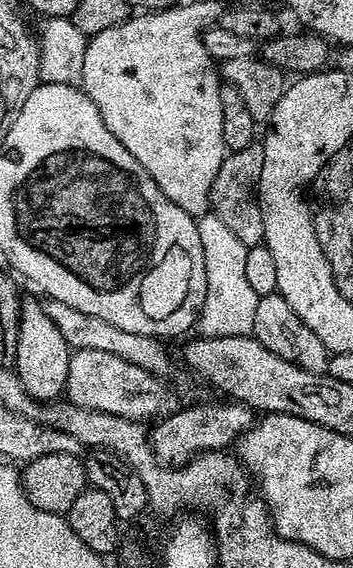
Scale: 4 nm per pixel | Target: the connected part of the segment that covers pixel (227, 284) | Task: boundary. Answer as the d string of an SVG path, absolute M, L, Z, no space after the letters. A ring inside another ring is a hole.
M206 214L197 220L199 242L203 242L205 251L205 269L207 270L207 298L203 302L201 317L196 327L200 335L218 336L248 336L255 326L255 306L258 296L251 290L244 275L247 245L239 242L238 236L224 222L212 214Z

